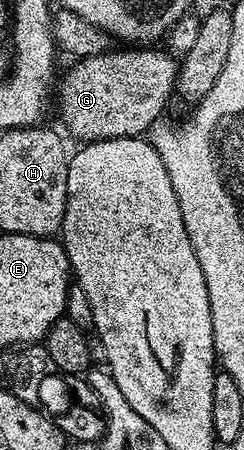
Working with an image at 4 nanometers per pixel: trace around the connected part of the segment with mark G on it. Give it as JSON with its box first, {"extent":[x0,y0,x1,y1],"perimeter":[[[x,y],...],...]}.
{"extent":[56,49,179,143],"perimeter":[[[107,49],[102,55],[90,55],[86,59],[71,62],[66,72],[61,72],[56,83],[56,107],[62,123],[86,143],[95,143],[101,139],[119,139],[120,137],[142,137],[163,118],[162,110],[166,107],[170,95],[175,94],[178,81],[179,60],[169,50],[154,49]]]}

